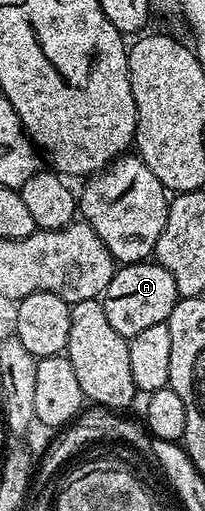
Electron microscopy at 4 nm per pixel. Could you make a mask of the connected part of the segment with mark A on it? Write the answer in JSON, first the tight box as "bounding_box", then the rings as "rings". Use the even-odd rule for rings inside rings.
{"bounding_box":[102,261,179,340],"rings":[[[145,261],[117,266],[110,285],[106,285],[102,302],[106,309],[106,321],[110,321],[110,329],[129,340],[142,333],[142,329],[150,329],[150,325],[167,323],[179,298],[178,285],[171,273],[161,263]]]}

